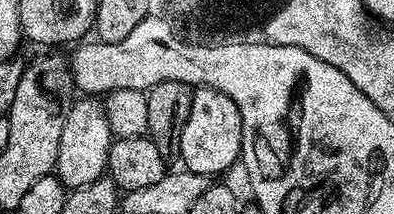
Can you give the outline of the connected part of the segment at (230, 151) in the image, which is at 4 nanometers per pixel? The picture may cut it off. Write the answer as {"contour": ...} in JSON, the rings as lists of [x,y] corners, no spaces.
{"contour":[[[198,88],[191,97],[189,121],[185,121],[185,129],[181,129],[178,158],[183,159],[182,166],[193,173],[219,177],[222,171],[229,170],[234,163],[236,166],[242,154],[241,113],[237,105],[233,105],[233,101],[217,89]]]}

